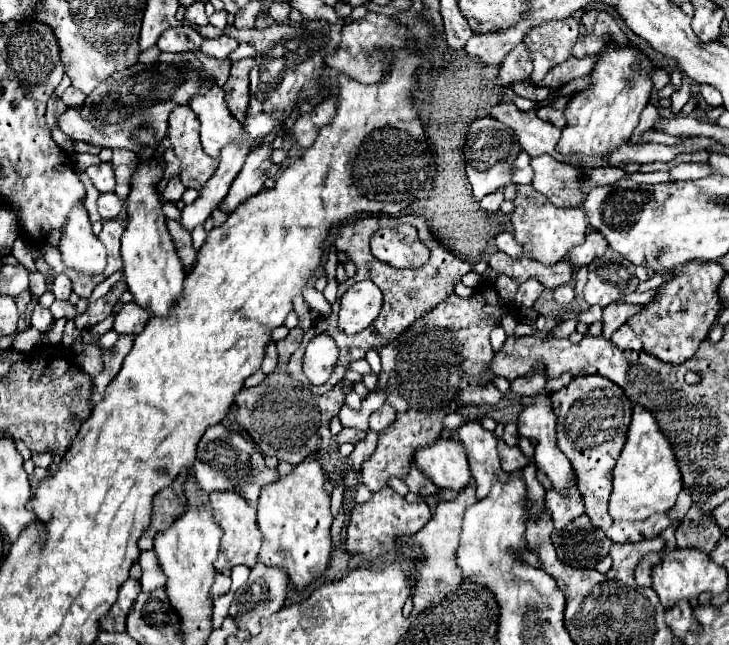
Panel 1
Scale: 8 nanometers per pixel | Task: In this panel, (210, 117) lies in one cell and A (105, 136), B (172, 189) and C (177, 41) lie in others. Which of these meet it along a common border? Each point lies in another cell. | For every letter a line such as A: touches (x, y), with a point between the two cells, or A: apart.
A: touches (200, 92)
B: apart
C: apart

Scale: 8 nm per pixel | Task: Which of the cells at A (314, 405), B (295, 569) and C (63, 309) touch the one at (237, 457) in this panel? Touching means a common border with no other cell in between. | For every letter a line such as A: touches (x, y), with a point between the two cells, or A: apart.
A: touches (256, 445)
B: touches (265, 485)
C: apart

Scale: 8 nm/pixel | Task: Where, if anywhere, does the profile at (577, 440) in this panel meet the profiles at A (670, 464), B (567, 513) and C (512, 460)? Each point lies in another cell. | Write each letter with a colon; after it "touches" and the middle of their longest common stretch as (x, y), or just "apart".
A: touches (612, 480)
B: touches (582, 500)
C: apart

